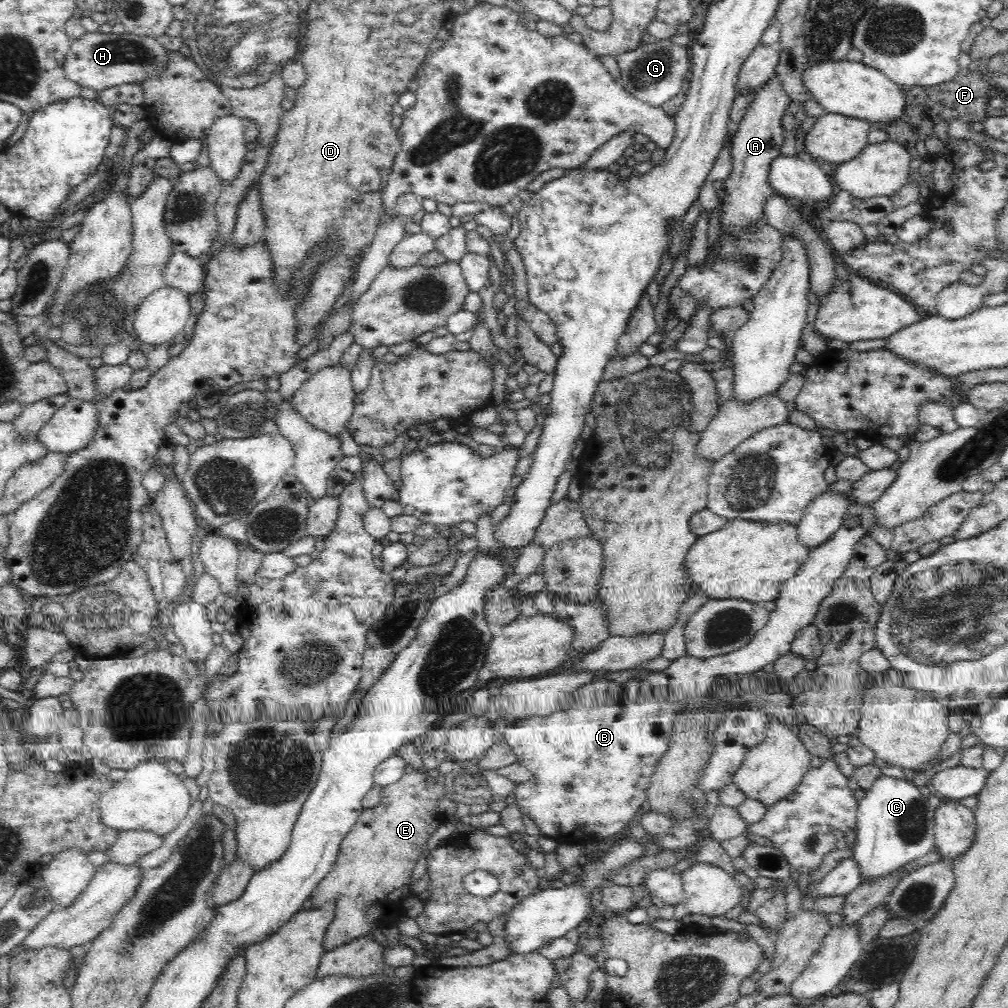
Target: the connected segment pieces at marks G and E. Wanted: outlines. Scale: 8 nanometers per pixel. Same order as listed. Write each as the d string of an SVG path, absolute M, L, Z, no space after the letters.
M670 38L656 39L654 42L638 47L636 50L620 54L616 60L621 68L621 85L632 96L655 107L661 107L666 100L674 98L682 82L690 75L691 55L686 45L673 42Z
M406 765L400 780L394 784L389 784L381 790L380 802L372 808L362 811L352 830L348 832L346 838L340 844L340 852L336 858L336 864L330 872L320 881L320 885L312 894L312 908L322 906L325 902L336 901L336 916L332 924L328 926L324 938L324 949L331 951L346 944L349 940L359 936L370 936L372 924L364 924L362 913L366 912L372 904L378 900L384 900L388 892L402 888L404 884L410 882L412 870L416 868L420 855L424 848L428 846L428 840L434 836L434 831L447 822L448 817L440 811L440 800L447 798L445 783L442 778L436 779L428 775L427 771L420 771L414 766Z

